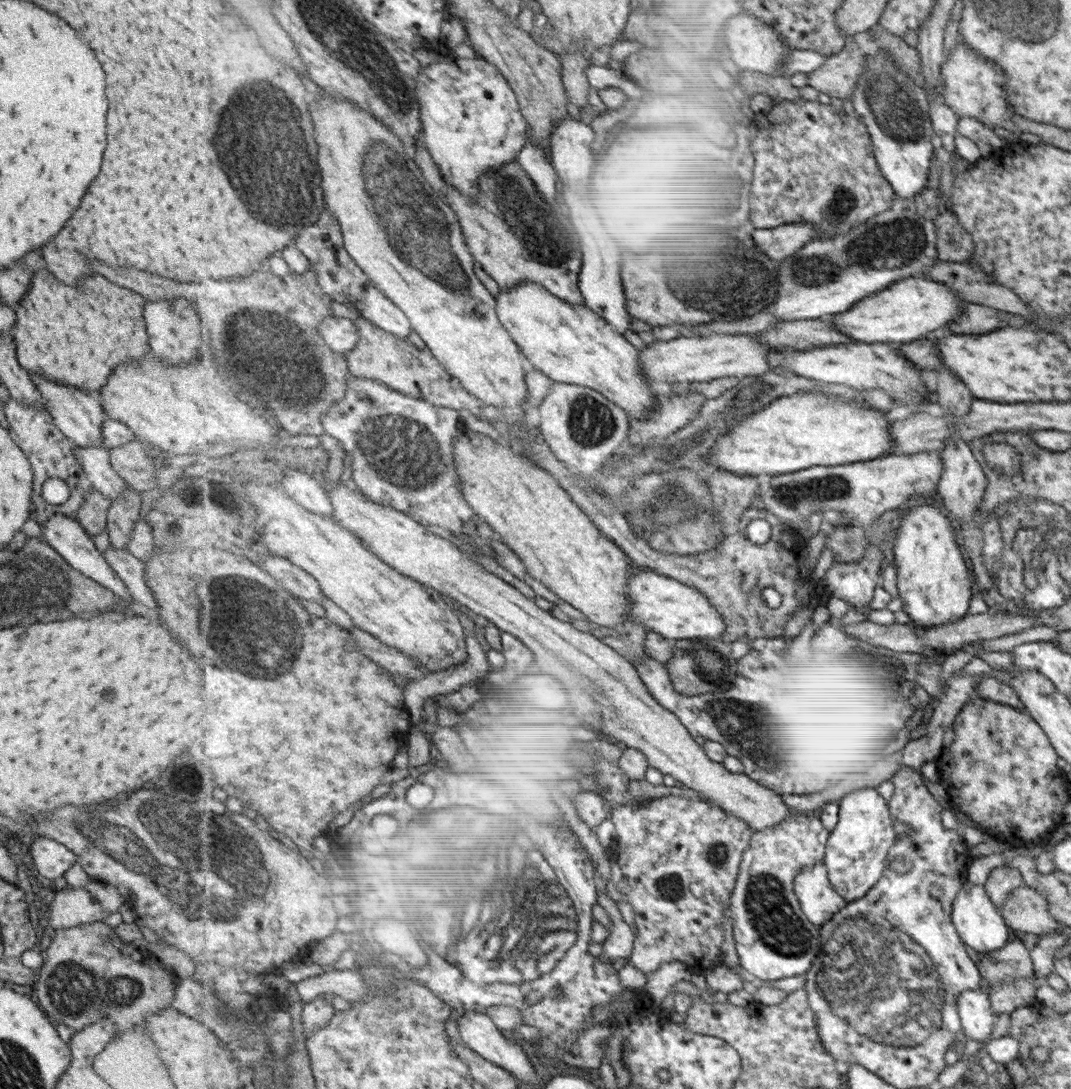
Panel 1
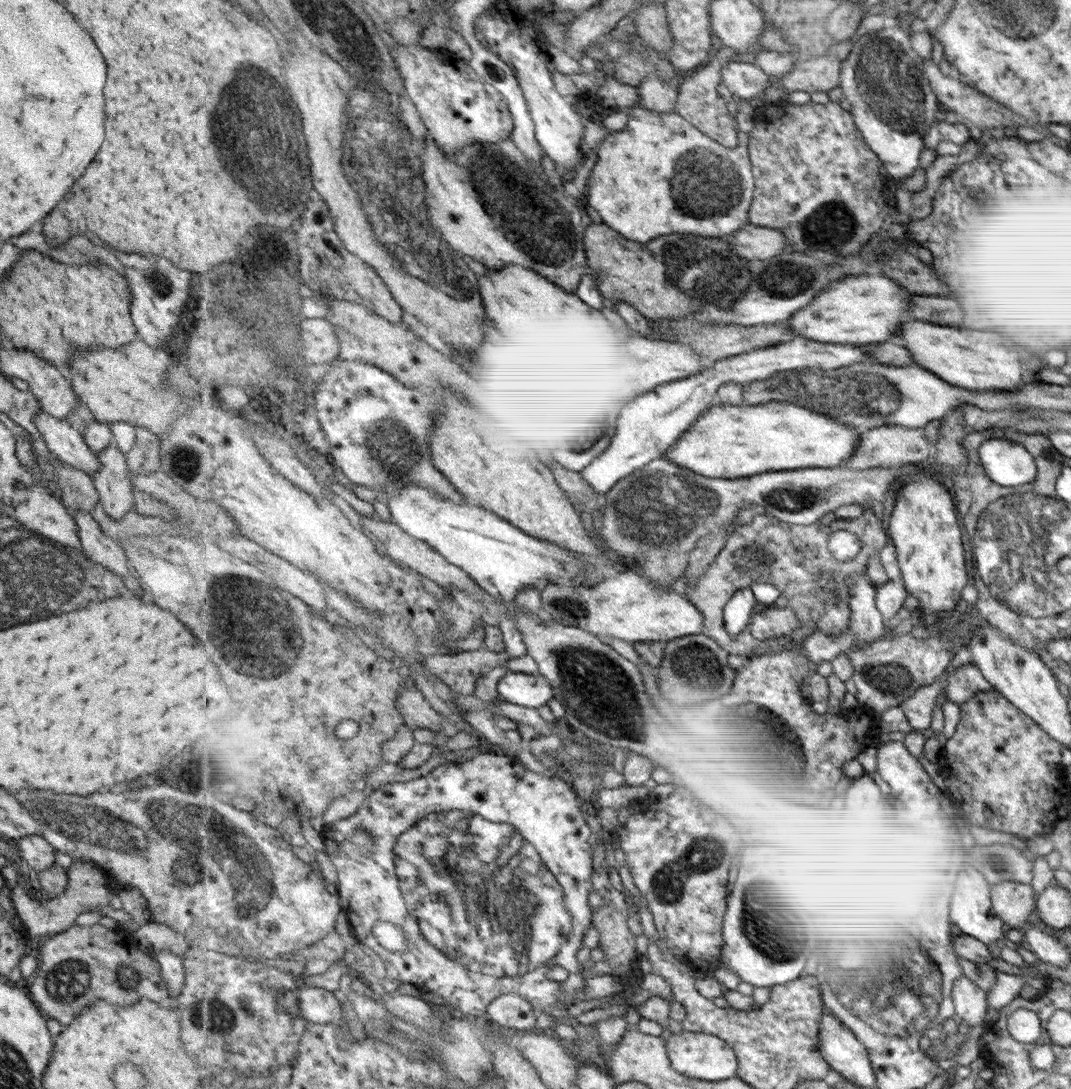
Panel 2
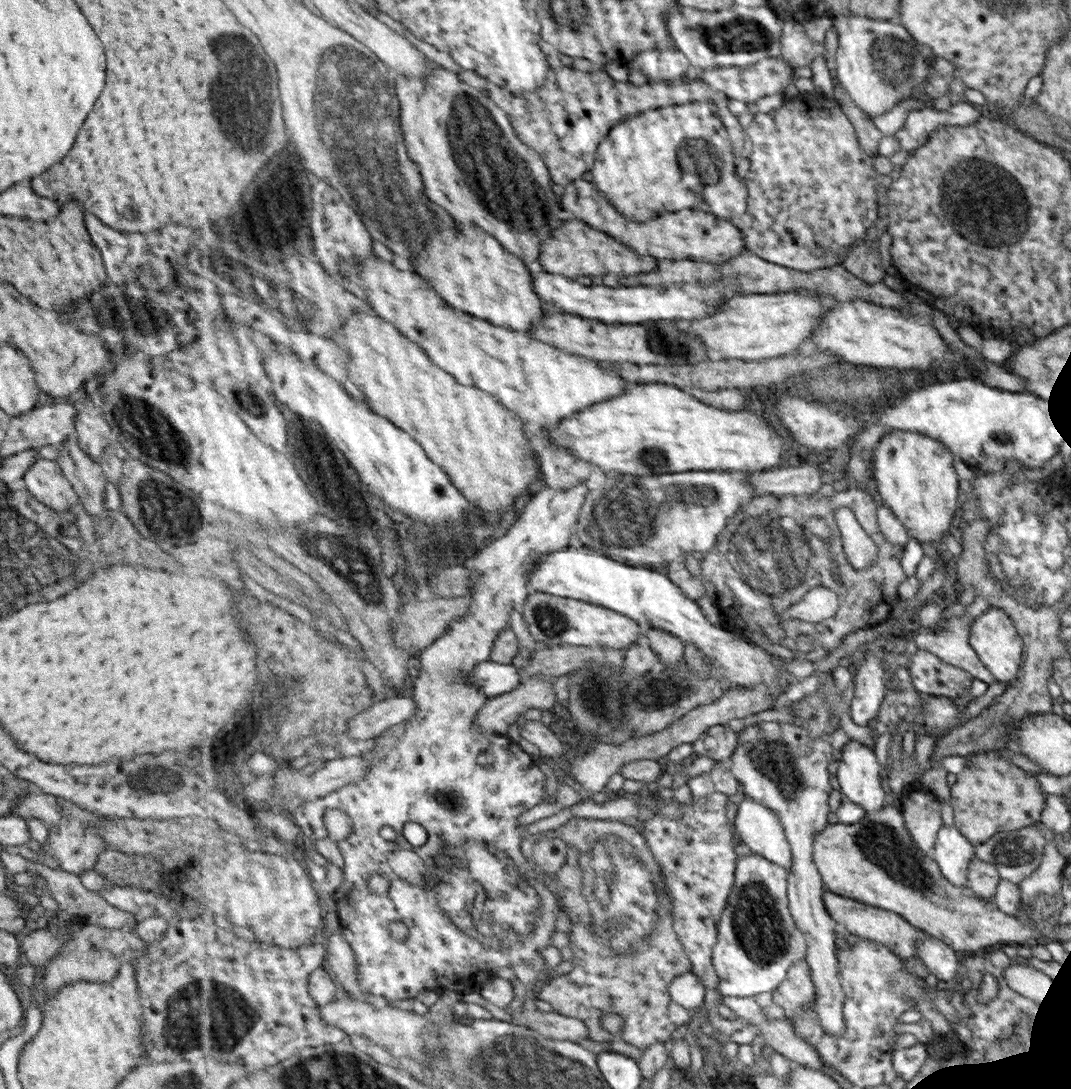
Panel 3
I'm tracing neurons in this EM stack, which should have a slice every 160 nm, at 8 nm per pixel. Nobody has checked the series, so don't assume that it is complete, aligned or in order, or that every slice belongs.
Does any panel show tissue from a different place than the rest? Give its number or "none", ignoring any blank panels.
none

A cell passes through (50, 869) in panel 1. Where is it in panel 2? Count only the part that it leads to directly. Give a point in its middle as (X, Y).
(38, 854)

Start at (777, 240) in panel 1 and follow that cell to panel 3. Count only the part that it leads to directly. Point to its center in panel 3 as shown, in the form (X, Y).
(696, 234)

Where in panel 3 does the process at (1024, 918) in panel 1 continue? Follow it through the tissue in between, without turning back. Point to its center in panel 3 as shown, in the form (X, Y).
(982, 878)

